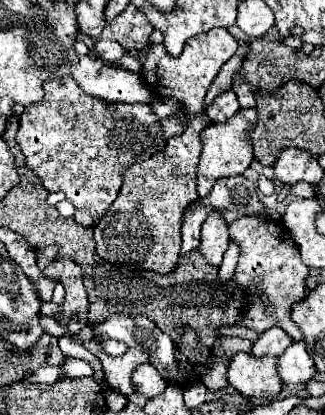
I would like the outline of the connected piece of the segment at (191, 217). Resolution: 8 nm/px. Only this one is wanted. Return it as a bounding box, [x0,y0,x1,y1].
[180,199,214,255]

